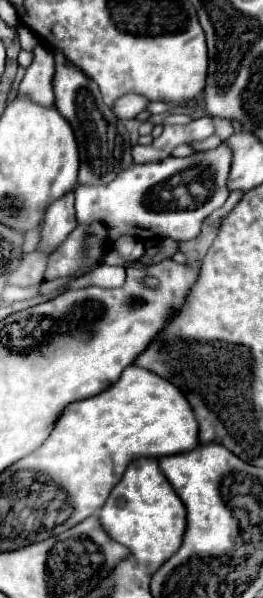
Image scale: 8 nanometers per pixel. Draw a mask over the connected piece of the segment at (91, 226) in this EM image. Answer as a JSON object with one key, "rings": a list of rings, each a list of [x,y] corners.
{"rings":[[[222,141],[216,149],[208,151],[196,151],[188,157],[166,157],[162,161],[152,161],[152,163],[132,163],[120,177],[110,181],[108,185],[80,185],[76,187],[76,217],[78,217],[78,227],[68,235],[64,245],[56,249],[56,253],[50,255],[48,259],[48,269],[44,273],[46,281],[58,279],[58,277],[72,277],[76,273],[88,271],[96,267],[96,263],[88,261],[82,253],[82,241],[88,235],[96,235],[104,241],[106,247],[114,243],[120,235],[132,235],[140,241],[150,241],[154,237],[158,239],[174,239],[174,241],[188,241],[194,239],[200,233],[202,221],[210,217],[216,209],[220,209],[230,191],[228,191],[228,173],[232,165],[232,149],[228,147],[226,141]]]}

